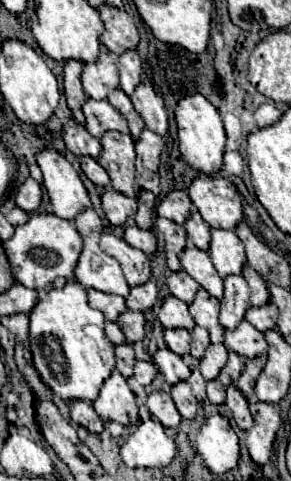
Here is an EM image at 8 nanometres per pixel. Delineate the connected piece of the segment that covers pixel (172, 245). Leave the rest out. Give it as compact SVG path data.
M158 219L156 227L164 235L164 241L166 241L166 265L168 265L168 269L170 271L180 271L182 267L180 267L178 255L186 247L186 229L184 229L184 225L178 225L170 219Z

